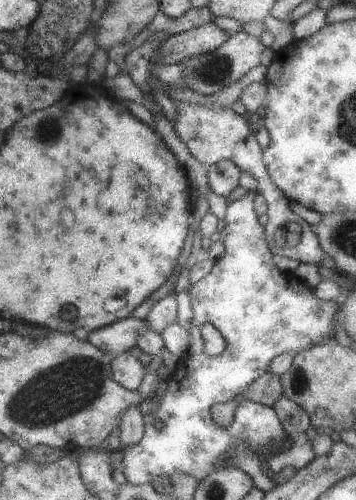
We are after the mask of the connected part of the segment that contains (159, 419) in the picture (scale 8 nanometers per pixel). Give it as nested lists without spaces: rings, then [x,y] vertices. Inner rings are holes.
[[[247,190],[239,199],[227,203],[223,218],[225,225],[220,232],[220,240],[224,246],[223,254],[220,258],[213,260],[211,270],[203,278],[195,284],[190,284],[188,288],[192,315],[187,330],[189,342],[186,352],[165,380],[167,389],[159,400],[155,414],[142,416],[144,422],[142,437],[134,445],[120,447],[123,456],[121,456],[119,466],[129,484],[149,483],[153,479],[160,478],[170,480],[171,473],[190,474],[195,480],[202,479],[221,467],[229,467],[222,464],[222,458],[229,447],[239,443],[259,456],[265,444],[286,446],[282,437],[287,436],[271,407],[241,399],[233,412],[231,424],[225,427],[215,424],[211,419],[209,408],[219,402],[236,400],[236,394],[239,394],[239,391],[249,384],[254,384],[256,378],[267,371],[267,365],[273,357],[285,353],[294,355],[303,349],[333,338],[331,319],[339,306],[333,301],[317,300],[314,288],[309,288],[299,278],[281,273],[276,269],[272,262],[274,256],[268,250],[264,239],[264,228],[257,221],[255,211],[253,211],[252,202],[255,193],[256,191]],[[203,324],[211,324],[213,328],[216,328],[225,342],[223,350],[217,355],[203,354],[203,340],[199,333]]]

